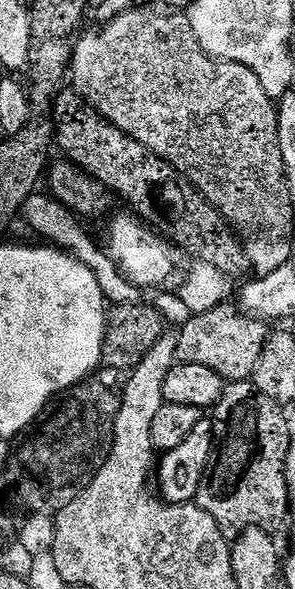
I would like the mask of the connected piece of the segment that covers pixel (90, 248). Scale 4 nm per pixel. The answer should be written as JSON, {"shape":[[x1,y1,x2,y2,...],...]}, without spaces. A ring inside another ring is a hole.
{"shape":[[36,192,31,195,23,204,23,220,28,226,39,232,42,239,51,243,54,247,62,248,64,251,71,253,79,262,93,270,94,277,97,278,97,284,102,290,108,303,116,304,137,304,142,301,142,289,131,282,121,271,119,265,106,252,106,249,94,242,92,236,81,224,80,217,64,206,54,196,42,192]]}

